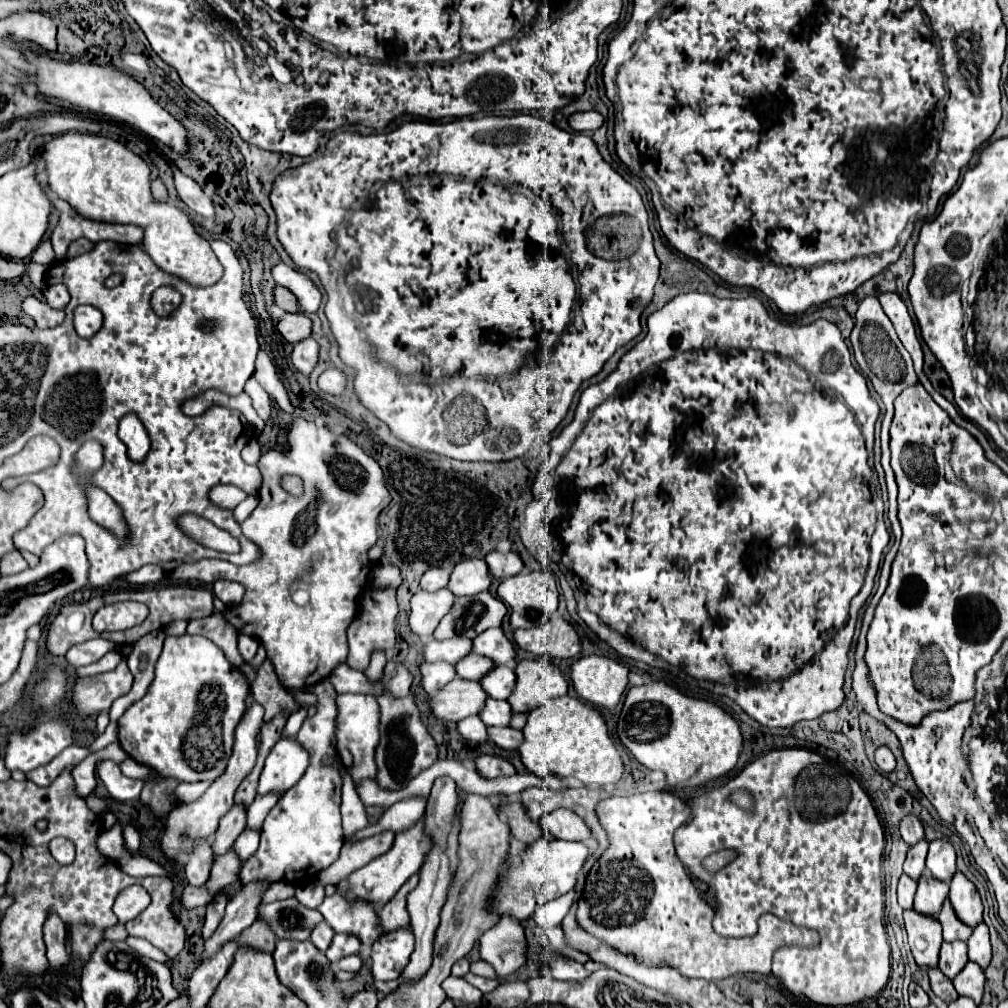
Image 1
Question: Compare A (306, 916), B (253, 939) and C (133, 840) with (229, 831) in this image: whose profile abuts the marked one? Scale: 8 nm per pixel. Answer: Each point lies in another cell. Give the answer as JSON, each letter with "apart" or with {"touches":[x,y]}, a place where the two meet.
{"A":"apart","B":"apart","C":"apart"}

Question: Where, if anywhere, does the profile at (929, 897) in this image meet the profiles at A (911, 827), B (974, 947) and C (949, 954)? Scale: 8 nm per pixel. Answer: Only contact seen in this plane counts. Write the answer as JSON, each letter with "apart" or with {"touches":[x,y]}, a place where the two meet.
{"A":"apart","B":"apart","C":"apart"}

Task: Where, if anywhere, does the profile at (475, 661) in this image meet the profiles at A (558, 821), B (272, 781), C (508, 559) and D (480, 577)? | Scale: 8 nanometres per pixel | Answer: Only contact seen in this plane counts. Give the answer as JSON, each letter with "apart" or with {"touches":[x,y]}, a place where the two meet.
{"A":"apart","B":"apart","C":"apart","D":"apart"}

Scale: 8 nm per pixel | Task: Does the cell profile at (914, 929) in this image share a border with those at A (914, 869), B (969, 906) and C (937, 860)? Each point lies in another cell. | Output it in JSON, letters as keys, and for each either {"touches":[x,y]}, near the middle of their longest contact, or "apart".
{"A":"apart","B":"apart","C":"apart"}

